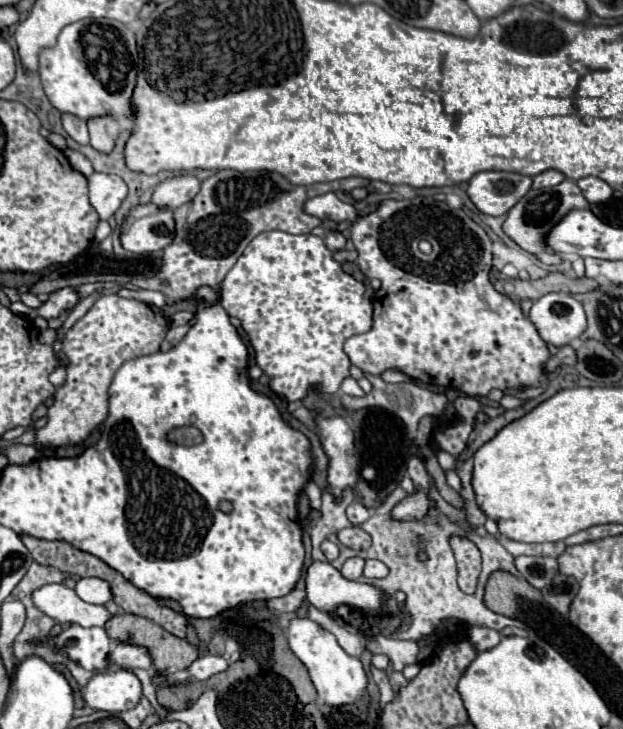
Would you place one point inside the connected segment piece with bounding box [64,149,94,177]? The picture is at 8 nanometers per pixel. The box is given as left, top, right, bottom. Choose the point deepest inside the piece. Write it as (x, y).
(77, 160)

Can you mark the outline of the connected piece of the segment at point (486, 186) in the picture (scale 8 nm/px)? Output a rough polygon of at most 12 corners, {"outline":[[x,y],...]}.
{"outline":[[482,171],[468,181],[470,201],[486,215],[506,215],[532,177]]}

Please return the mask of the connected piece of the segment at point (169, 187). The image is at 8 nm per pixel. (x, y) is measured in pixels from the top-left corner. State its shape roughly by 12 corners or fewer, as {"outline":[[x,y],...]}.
{"outline":[[192,175],[162,181],[152,203],[176,209],[200,191]]}

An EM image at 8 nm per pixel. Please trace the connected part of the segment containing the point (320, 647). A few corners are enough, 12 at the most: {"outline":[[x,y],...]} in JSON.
{"outline":[[294,617],[288,643],[326,705],[356,703],[360,659],[330,631]]}

